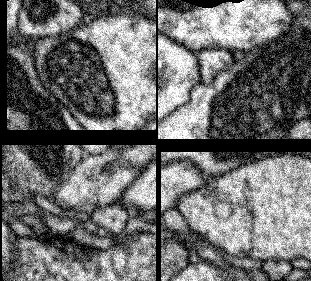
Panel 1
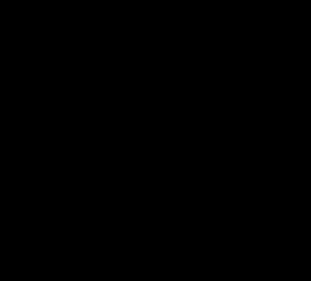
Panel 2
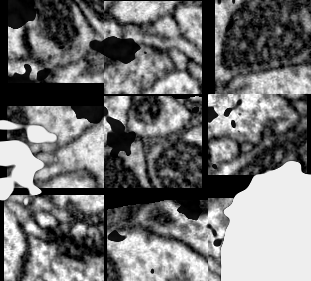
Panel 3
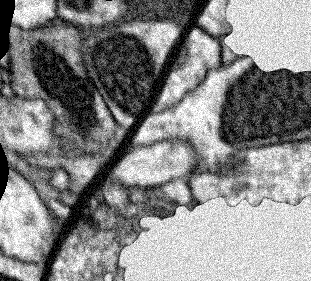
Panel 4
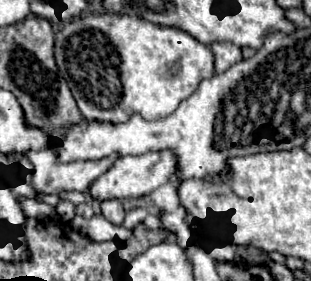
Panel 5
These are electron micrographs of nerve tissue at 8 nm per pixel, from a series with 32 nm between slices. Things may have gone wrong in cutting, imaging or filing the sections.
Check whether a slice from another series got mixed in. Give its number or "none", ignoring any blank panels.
none

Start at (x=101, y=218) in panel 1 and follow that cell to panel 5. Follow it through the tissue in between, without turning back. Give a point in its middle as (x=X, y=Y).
(x=112, y=210)

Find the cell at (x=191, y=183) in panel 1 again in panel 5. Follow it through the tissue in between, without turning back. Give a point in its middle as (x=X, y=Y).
(x=133, y=177)

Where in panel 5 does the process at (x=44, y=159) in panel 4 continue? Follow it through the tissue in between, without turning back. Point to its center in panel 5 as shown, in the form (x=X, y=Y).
(x=50, y=176)

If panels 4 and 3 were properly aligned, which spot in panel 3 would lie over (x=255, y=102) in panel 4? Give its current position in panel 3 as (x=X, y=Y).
(x=257, y=28)

